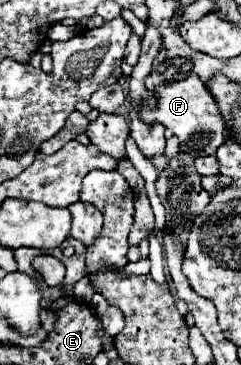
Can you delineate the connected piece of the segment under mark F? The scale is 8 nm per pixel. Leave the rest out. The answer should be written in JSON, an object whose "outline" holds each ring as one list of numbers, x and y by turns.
{"outline":[[195,74,187,76,181,82,159,86,155,90,155,100,157,100,155,106,143,104,143,108,139,112,139,118,145,124,163,124,173,134,177,134,179,140,181,140,181,150,183,152,191,154,193,158,211,156,211,154,217,152,219,144,223,144,223,140,225,140,223,116,219,114,213,96,209,94,205,84]]}

